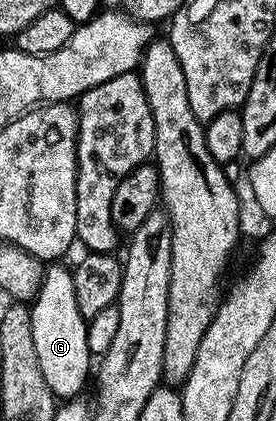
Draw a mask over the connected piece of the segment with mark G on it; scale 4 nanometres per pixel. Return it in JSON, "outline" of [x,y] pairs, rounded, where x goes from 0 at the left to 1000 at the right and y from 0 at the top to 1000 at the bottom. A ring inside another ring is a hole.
{"outline":[[[188,629],[163,641],[159,667],[145,675],[145,691],[109,732],[120,762],[123,817],[127,827],[138,829],[138,850],[152,872],[152,888],[159,888],[167,900],[167,914],[188,926],[207,950],[243,952],[279,945],[301,931],[290,926],[315,910],[326,910],[319,879],[330,872],[337,879],[341,846],[319,824],[319,770],[283,734],[283,715],[268,701],[268,667],[261,665],[257,641],[243,632],[236,637],[217,632],[232,629]]]}

